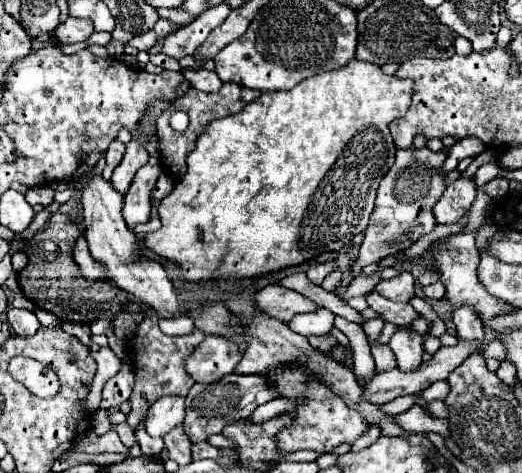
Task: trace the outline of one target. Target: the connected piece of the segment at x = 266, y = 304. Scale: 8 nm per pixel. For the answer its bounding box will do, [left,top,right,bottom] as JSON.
[256,285,320,321]

